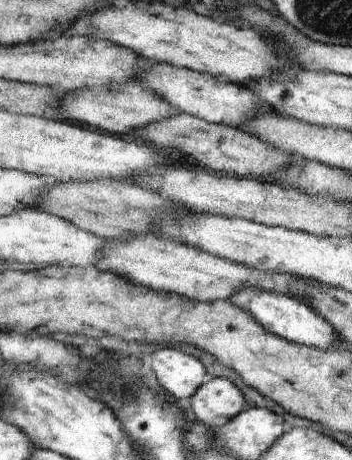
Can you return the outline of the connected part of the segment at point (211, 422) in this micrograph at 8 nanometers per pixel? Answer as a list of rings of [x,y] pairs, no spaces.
[[[210,378],[186,403],[189,414],[194,420],[208,428],[222,427],[244,407],[242,393],[228,379]]]

